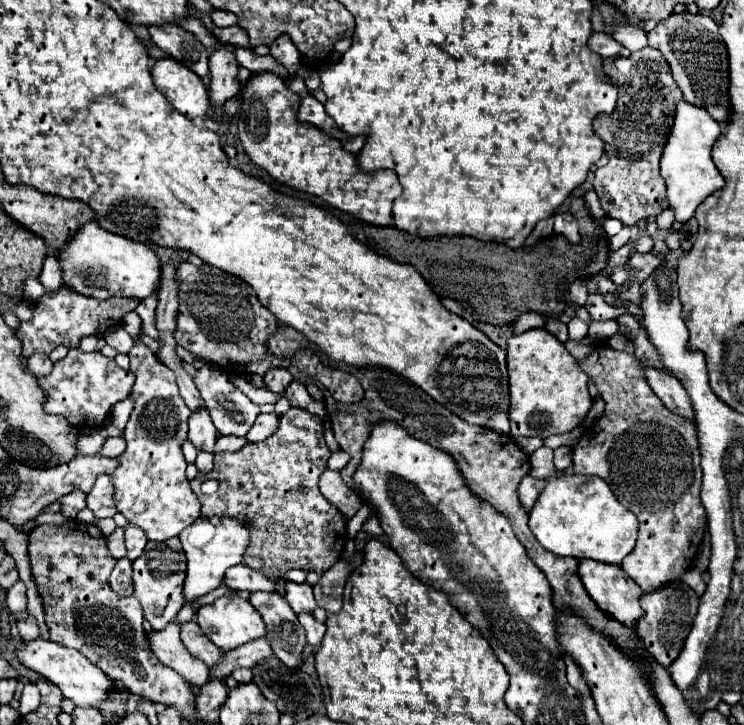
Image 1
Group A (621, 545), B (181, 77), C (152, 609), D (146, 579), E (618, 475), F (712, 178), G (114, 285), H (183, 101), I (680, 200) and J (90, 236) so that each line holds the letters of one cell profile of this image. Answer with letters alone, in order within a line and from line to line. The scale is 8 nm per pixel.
A
B H
C D
E
F I
G J

